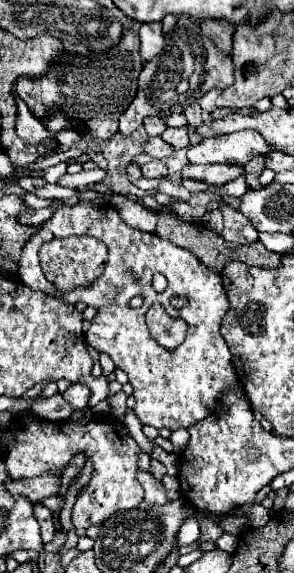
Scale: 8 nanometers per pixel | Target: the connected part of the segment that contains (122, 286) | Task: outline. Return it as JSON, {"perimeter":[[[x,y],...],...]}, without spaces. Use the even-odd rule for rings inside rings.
{"perimeter":[[[80,201],[78,205],[64,205],[62,209],[58,209],[50,221],[40,225],[40,233],[24,245],[18,275],[28,287],[46,291],[50,295],[58,293],[58,289],[44,277],[38,251],[42,243],[70,235],[90,235],[100,239],[108,247],[108,265],[104,273],[88,287],[76,287],[62,293],[62,299],[70,305],[82,301],[98,311],[90,321],[92,325],[86,333],[86,343],[100,353],[108,353],[114,365],[126,371],[130,385],[134,387],[134,413],[138,415],[138,419],[144,425],[168,427],[170,431],[174,431],[180,427],[190,427],[192,423],[208,417],[216,407],[216,397],[232,387],[238,379],[228,345],[220,335],[220,321],[230,309],[220,275],[210,271],[210,267],[198,261],[198,257],[194,257],[190,251],[166,239],[160,239],[154,233],[144,233],[128,227],[112,205],[92,207],[88,205],[88,201]],[[154,273],[162,273],[168,279],[166,291],[156,293],[152,289]],[[136,295],[144,299],[142,307],[128,309],[128,301]],[[174,297],[186,299],[186,305],[182,309],[176,309],[170,303],[170,299]],[[156,301],[164,305],[170,317],[182,317],[188,323],[186,339],[174,351],[160,347],[146,329],[144,315]]]}

